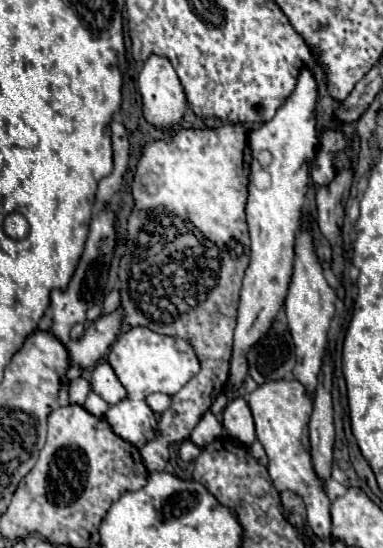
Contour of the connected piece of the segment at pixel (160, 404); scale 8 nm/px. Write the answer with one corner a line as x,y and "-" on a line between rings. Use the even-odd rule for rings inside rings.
153,393
147,397
147,405
155,411
155,413
161,413
163,409
167,409
167,405
171,403
171,397
169,395
163,395
163,393

